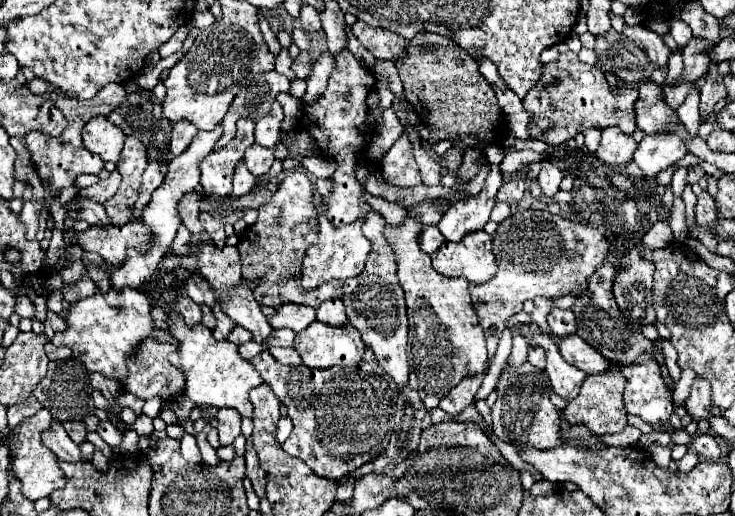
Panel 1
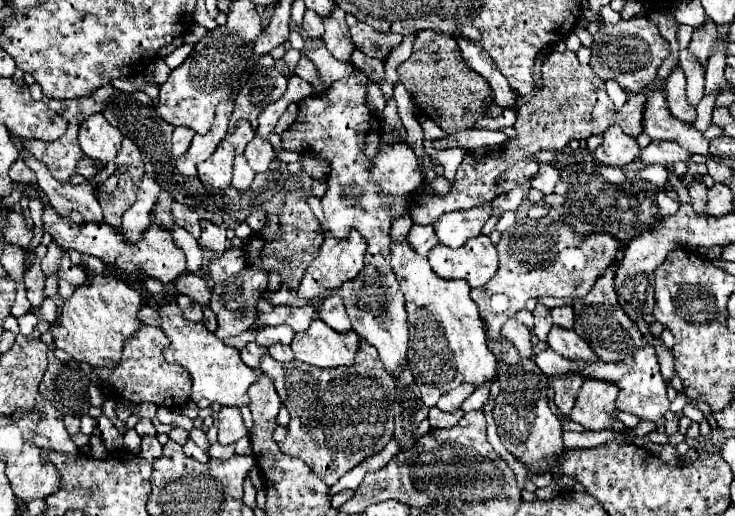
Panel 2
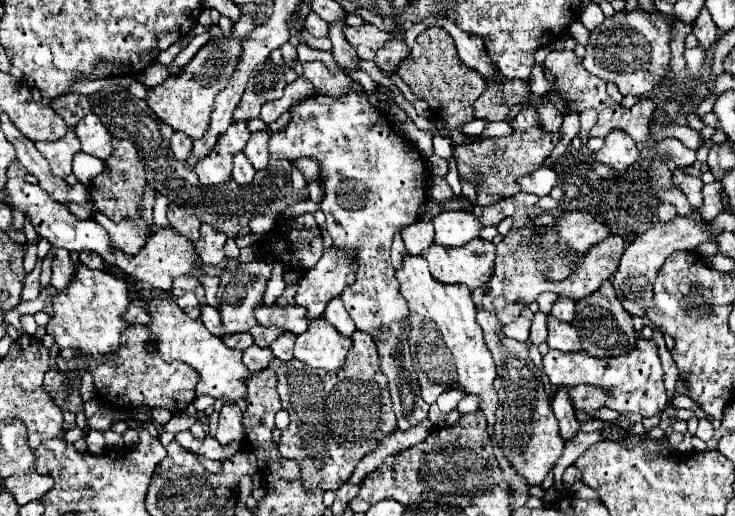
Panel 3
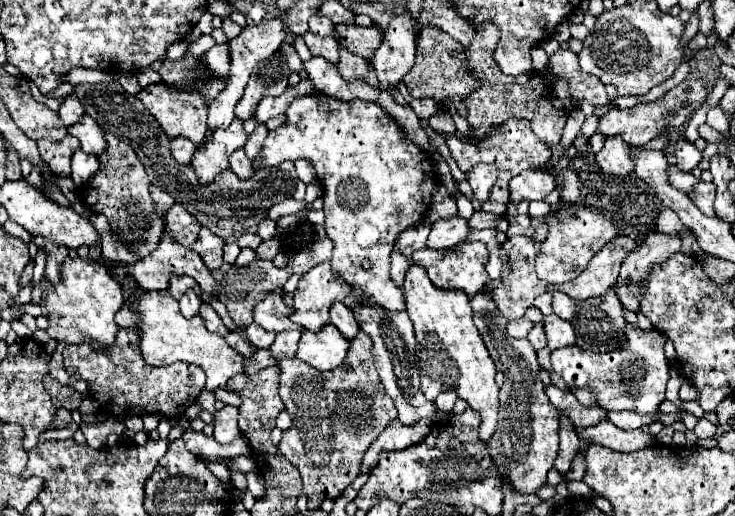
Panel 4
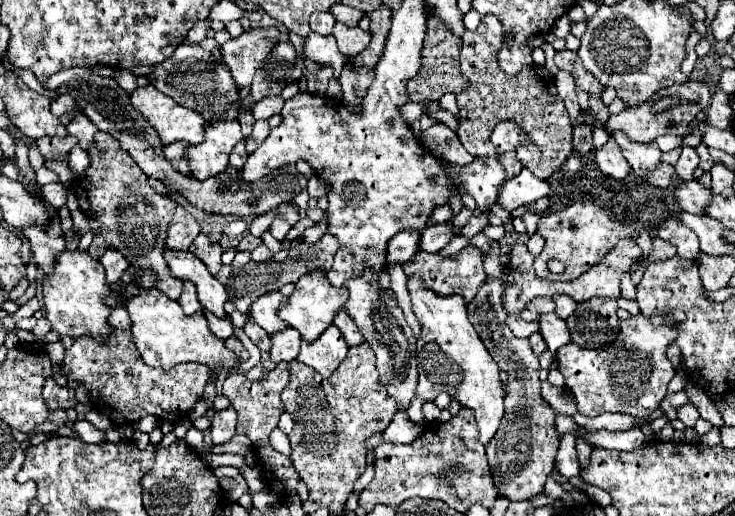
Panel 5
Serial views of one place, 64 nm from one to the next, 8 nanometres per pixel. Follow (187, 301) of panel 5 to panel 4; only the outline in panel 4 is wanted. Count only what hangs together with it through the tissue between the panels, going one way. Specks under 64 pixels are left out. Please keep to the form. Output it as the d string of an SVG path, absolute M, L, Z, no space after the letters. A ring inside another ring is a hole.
M186 292L180 300L180 312L186 316L186 318L192 318L198 314L198 308L202 304L202 300L196 296L196 292Z

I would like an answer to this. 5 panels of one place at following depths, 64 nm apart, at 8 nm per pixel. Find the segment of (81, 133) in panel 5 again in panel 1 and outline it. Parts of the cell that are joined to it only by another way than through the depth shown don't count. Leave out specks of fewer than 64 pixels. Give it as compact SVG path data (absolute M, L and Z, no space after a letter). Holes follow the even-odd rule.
M98 116L96 120L90 120L90 124L82 132L84 146L98 154L104 162L120 162L120 154L124 148L124 132L110 124L104 116Z

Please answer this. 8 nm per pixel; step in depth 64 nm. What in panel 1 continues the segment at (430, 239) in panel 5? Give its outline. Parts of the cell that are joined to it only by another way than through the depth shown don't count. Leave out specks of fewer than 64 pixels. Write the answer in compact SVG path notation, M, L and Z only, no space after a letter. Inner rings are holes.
M496 144L486 145L483 151L492 167L481 192L476 196L468 196L464 200L450 204L450 208L444 212L444 216L436 224L448 242L458 242L468 232L482 230L494 208L496 192L503 184L498 164L504 154L502 148Z

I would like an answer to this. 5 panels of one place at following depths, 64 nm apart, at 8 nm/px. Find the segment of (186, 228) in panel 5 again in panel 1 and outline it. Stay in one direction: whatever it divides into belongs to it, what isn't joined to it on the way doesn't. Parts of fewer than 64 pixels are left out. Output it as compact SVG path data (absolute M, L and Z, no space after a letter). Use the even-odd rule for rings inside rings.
M188 192L180 204L178 204L178 212L180 212L180 218L184 222L184 226L192 232L192 234L200 234L202 232L202 224L198 220L198 214L200 214L200 202L202 198L198 196L198 192Z

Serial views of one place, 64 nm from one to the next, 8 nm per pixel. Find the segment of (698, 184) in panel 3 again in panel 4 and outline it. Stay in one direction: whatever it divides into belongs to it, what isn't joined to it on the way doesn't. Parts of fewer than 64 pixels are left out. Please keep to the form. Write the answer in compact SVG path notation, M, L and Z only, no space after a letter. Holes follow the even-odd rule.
M670 166L670 184L686 194L692 194L694 186L698 184L698 178L688 172L682 172L678 166Z

